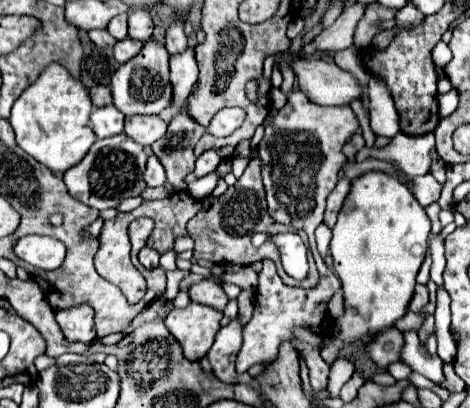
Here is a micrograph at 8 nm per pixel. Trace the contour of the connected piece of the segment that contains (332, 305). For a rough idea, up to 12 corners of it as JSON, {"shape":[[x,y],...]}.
{"shape":[[335,293],[328,303],[330,316],[344,314],[344,297]]}

